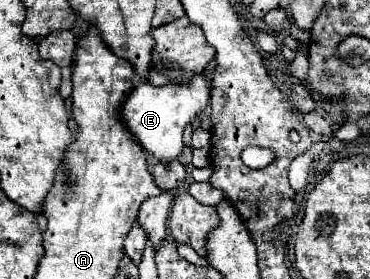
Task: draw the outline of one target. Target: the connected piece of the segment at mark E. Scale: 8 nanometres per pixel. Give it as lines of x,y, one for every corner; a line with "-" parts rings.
201,74
191,80
191,84
169,84
153,86
149,82
135,82
133,90
127,94
119,108
121,122
127,126
133,140
157,160
173,160
183,150
183,130
189,122
201,114
211,98
211,80

